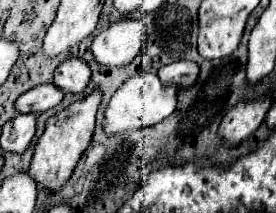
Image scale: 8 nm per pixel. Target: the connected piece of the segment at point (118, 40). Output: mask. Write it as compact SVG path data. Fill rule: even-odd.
M128 17L114 21L94 37L92 53L102 65L122 67L138 55L144 41L144 33L146 29L142 19Z

